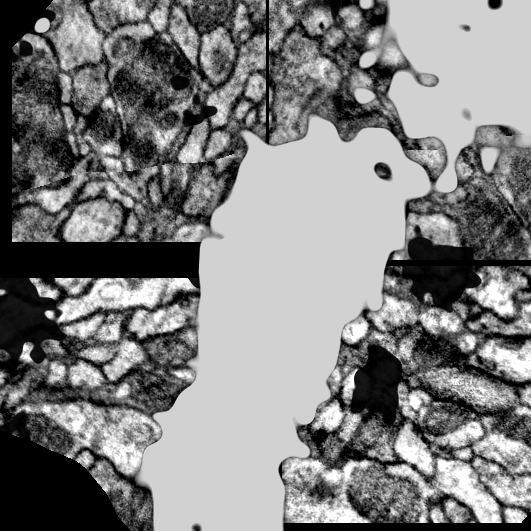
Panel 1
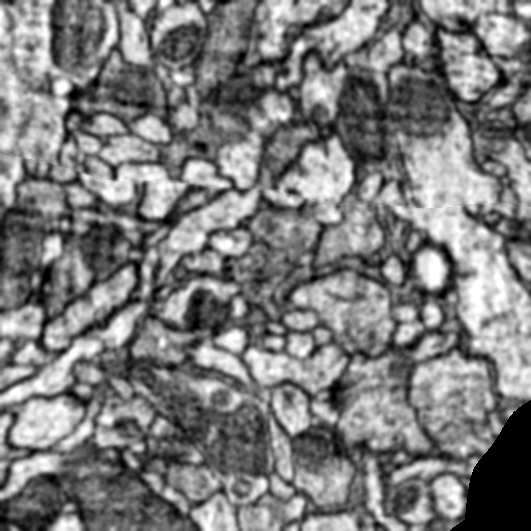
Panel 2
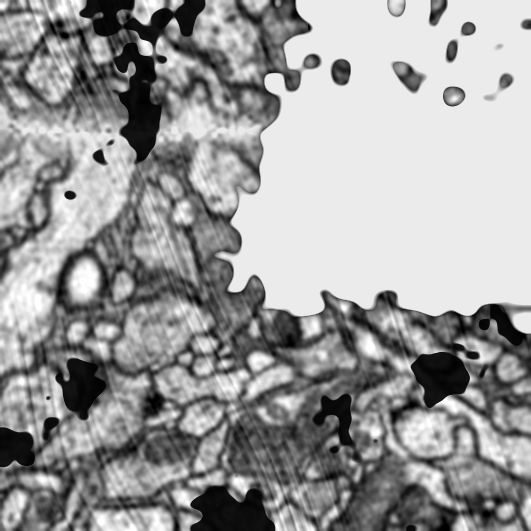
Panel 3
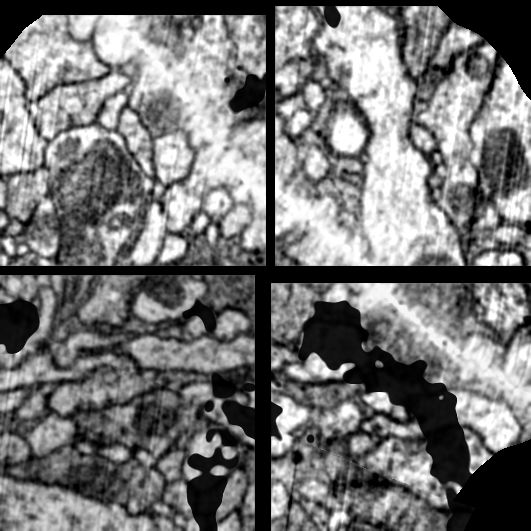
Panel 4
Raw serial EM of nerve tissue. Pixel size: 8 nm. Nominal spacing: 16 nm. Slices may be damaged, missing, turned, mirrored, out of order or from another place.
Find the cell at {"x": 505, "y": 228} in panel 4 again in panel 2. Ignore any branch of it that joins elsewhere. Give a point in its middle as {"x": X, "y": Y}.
{"x": 503, "y": 95}

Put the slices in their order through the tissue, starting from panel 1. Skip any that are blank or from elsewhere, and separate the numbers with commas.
1, 2, 3, 4

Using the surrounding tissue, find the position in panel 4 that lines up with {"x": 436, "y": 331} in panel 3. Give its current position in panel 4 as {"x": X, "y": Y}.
{"x": 91, "y": 415}

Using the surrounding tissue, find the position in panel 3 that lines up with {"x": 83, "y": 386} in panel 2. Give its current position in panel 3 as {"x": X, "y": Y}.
{"x": 399, "y": 399}

